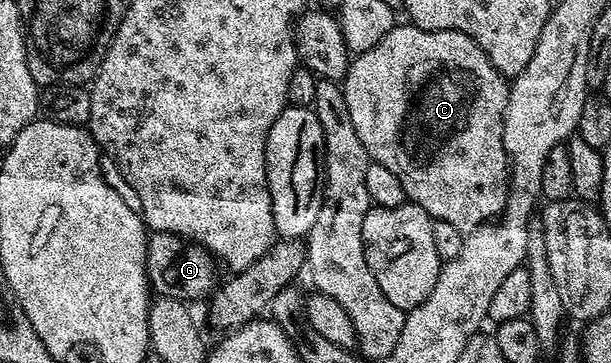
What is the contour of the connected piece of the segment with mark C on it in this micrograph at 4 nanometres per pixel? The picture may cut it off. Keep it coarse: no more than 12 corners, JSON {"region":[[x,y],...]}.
{"region":[[395,24],[341,82],[371,162],[465,235],[506,206],[510,87]]}

